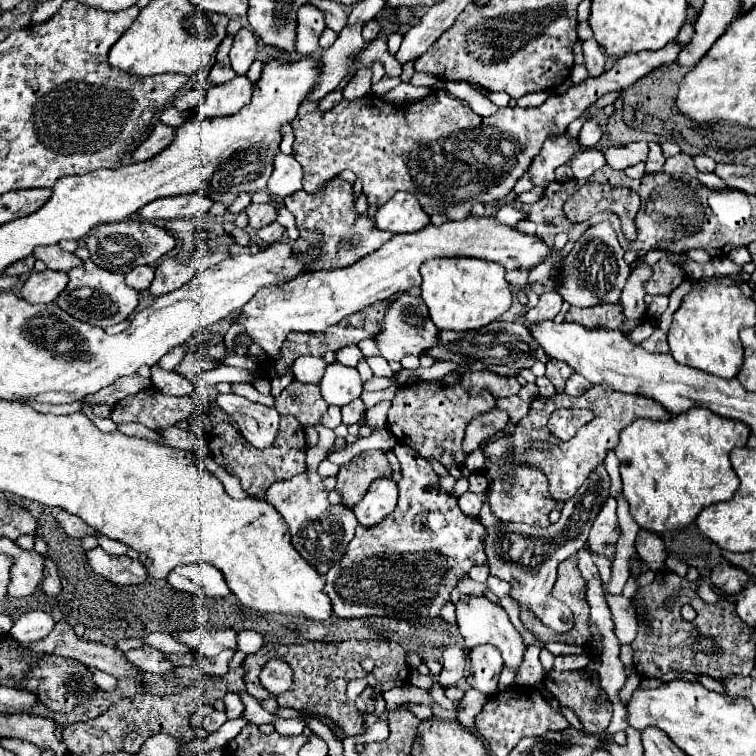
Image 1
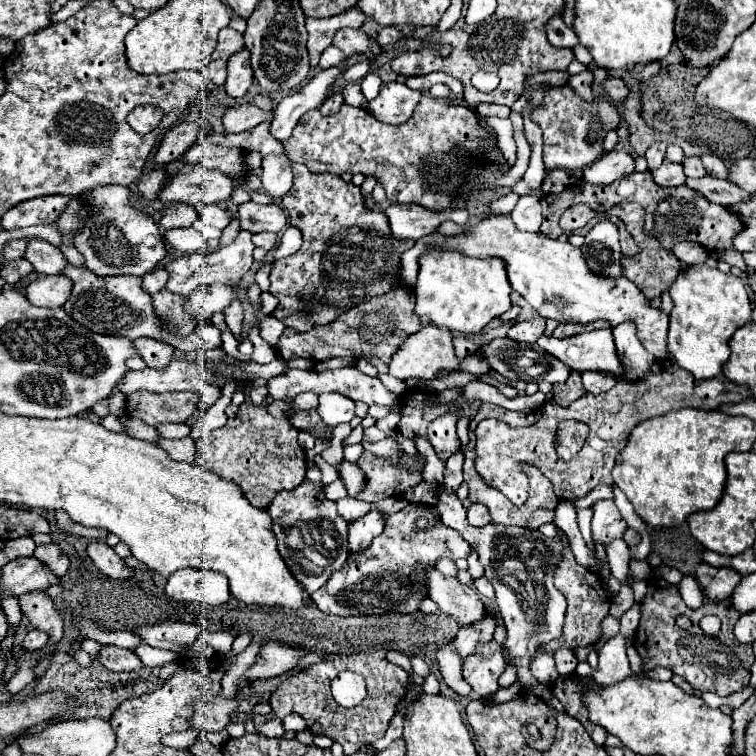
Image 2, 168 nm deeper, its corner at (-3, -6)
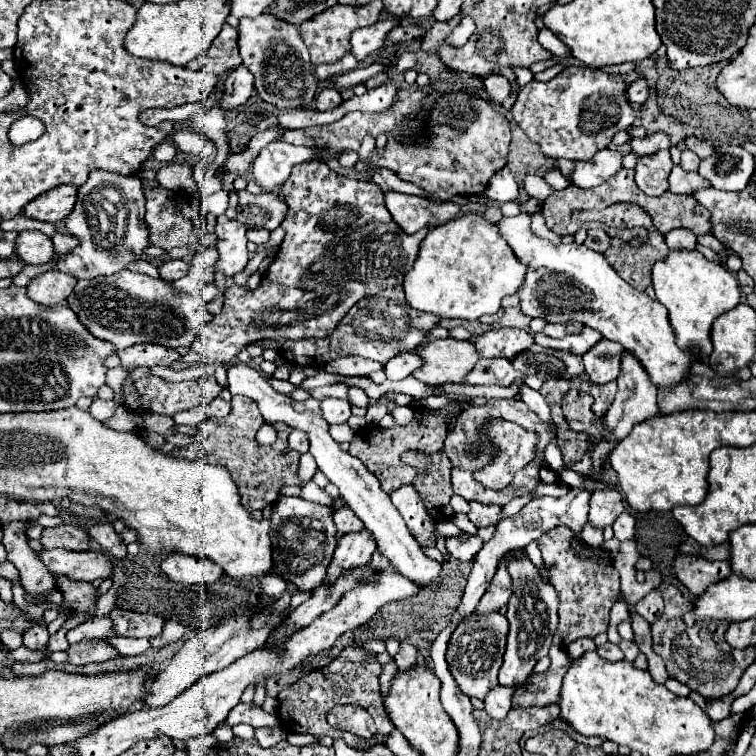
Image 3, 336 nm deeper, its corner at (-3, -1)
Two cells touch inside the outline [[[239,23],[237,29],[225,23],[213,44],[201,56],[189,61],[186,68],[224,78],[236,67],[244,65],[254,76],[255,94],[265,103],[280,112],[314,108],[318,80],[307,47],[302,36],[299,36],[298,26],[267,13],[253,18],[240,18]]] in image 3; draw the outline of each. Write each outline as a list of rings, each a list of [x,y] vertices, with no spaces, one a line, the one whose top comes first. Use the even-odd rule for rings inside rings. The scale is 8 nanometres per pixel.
[[[267,13],[253,18],[240,18],[239,23],[237,29],[241,65],[254,76],[255,94],[280,112],[314,108],[318,80],[307,47],[302,36],[299,36],[298,26]]]
[[[225,23],[213,44],[201,56],[189,61],[186,68],[211,73],[220,78],[226,77],[230,71],[241,65],[238,36],[238,29]]]

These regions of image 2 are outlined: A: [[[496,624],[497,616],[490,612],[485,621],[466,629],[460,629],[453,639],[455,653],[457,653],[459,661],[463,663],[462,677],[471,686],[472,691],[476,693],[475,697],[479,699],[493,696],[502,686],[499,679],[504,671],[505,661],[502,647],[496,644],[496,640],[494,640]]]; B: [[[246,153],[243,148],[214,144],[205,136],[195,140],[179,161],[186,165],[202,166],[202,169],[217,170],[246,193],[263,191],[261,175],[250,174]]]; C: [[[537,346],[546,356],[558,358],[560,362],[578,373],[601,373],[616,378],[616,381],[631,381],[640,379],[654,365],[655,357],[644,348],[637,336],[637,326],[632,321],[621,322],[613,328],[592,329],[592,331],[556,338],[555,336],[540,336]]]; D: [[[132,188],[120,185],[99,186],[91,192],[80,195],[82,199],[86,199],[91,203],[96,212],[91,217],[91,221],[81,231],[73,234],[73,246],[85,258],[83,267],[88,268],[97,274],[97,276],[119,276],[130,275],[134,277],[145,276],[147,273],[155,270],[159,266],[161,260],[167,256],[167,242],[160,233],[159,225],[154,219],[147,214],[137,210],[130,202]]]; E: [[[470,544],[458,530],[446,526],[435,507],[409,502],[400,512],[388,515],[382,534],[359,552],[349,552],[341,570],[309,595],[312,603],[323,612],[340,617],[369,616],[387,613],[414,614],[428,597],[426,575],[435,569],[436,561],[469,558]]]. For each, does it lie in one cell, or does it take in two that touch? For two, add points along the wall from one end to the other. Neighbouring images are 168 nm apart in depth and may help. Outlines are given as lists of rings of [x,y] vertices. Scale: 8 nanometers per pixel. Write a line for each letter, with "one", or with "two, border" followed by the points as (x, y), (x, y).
A: two, border (493, 639), (489, 643), (483, 644), (463, 663)
B: one
C: two, border (612, 328), (615, 349), (624, 362), (627, 371), (624, 374), (625, 379)
D: one
E: one

